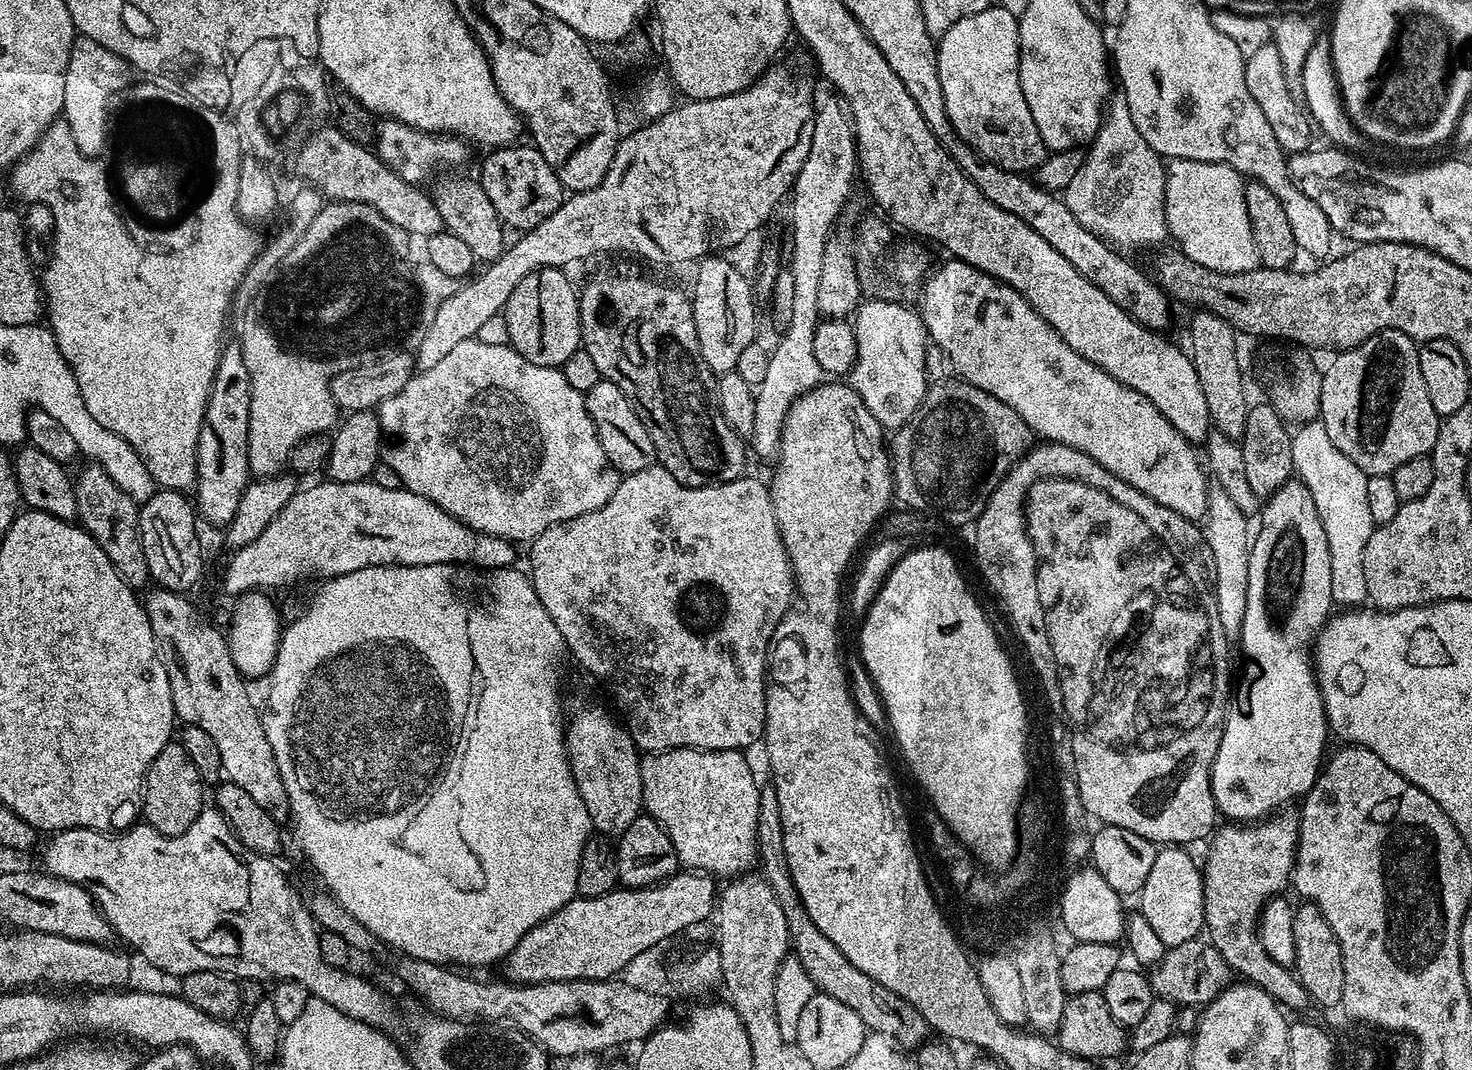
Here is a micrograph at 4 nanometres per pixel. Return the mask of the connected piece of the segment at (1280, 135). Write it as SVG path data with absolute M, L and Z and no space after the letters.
M1269 42L1254 54L1250 54L1244 61L1246 70L1246 90L1258 102L1262 114L1266 114L1266 122L1270 122L1270 130L1274 130L1274 138L1278 138L1278 146L1285 153L1309 151L1314 133L1314 124L1309 113L1301 104L1294 102L1294 94L1286 87L1286 74L1282 74L1282 58L1278 58L1278 48L1275 43Z

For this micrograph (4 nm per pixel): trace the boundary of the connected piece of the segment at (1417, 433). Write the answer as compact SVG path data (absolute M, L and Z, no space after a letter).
M1382 330L1358 346L1337 351L1328 369L1323 369L1318 418L1326 426L1334 446L1338 446L1338 450L1342 450L1342 454L1346 454L1346 458L1350 458L1350 462L1368 477L1391 476L1402 462L1429 455L1438 438L1442 417L1430 402L1430 393L1422 379L1422 366L1418 362L1419 353L1417 341L1402 334L1402 330Z

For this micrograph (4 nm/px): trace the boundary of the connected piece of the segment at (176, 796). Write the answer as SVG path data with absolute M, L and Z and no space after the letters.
M169 742L162 750L162 754L154 758L148 776L144 780L143 819L163 836L182 834L190 830L194 818L198 818L198 814L206 807L204 791L206 791L206 785L200 779L198 766L190 762L190 754L186 754L184 745L179 742Z

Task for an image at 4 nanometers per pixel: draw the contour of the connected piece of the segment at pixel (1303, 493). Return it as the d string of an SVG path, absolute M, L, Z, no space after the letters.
M1298 478L1286 481L1273 496L1267 497L1265 504L1268 505L1260 516L1260 529L1255 529L1248 553L1246 618L1242 618L1238 641L1245 660L1230 692L1222 742L1212 767L1217 813L1232 822L1259 822L1291 805L1291 800L1299 801L1305 796L1320 776L1326 760L1324 747L1330 737L1312 653L1316 635L1334 612L1326 530L1322 530L1322 518L1318 518L1318 506L1314 506L1310 490Z

